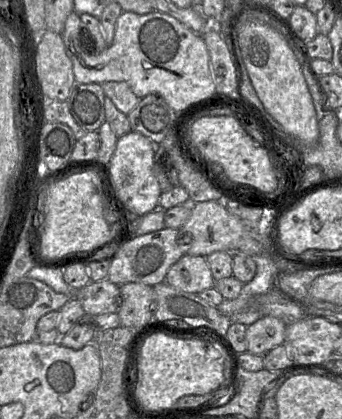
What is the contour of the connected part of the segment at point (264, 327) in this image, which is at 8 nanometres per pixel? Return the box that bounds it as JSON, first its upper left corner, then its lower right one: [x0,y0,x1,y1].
[246,316,286,356]

